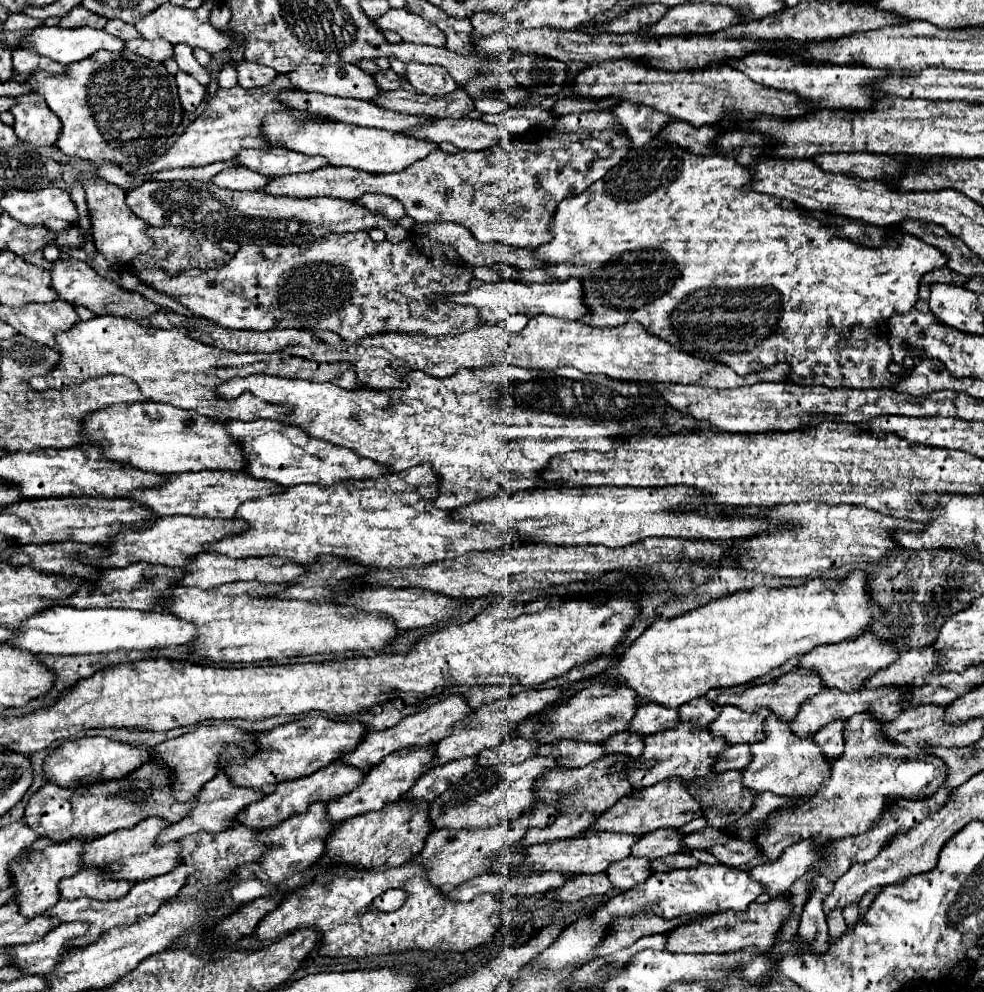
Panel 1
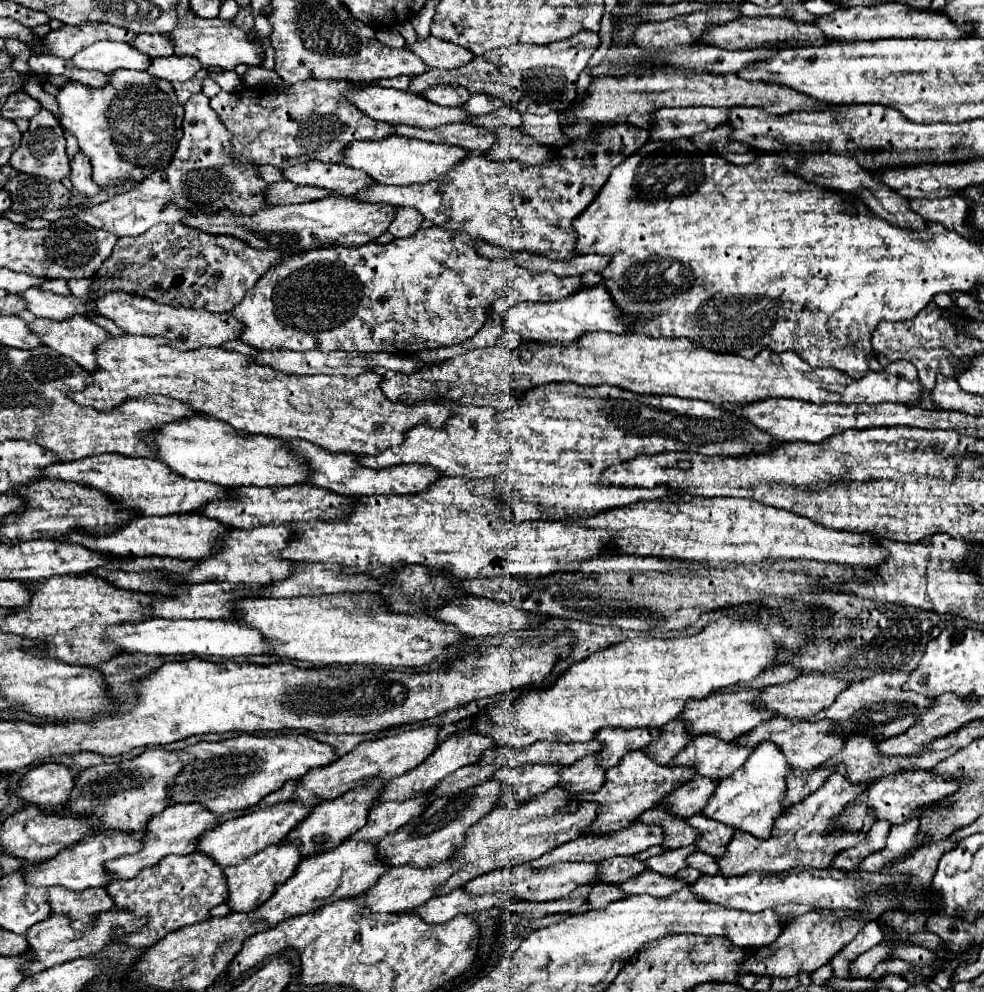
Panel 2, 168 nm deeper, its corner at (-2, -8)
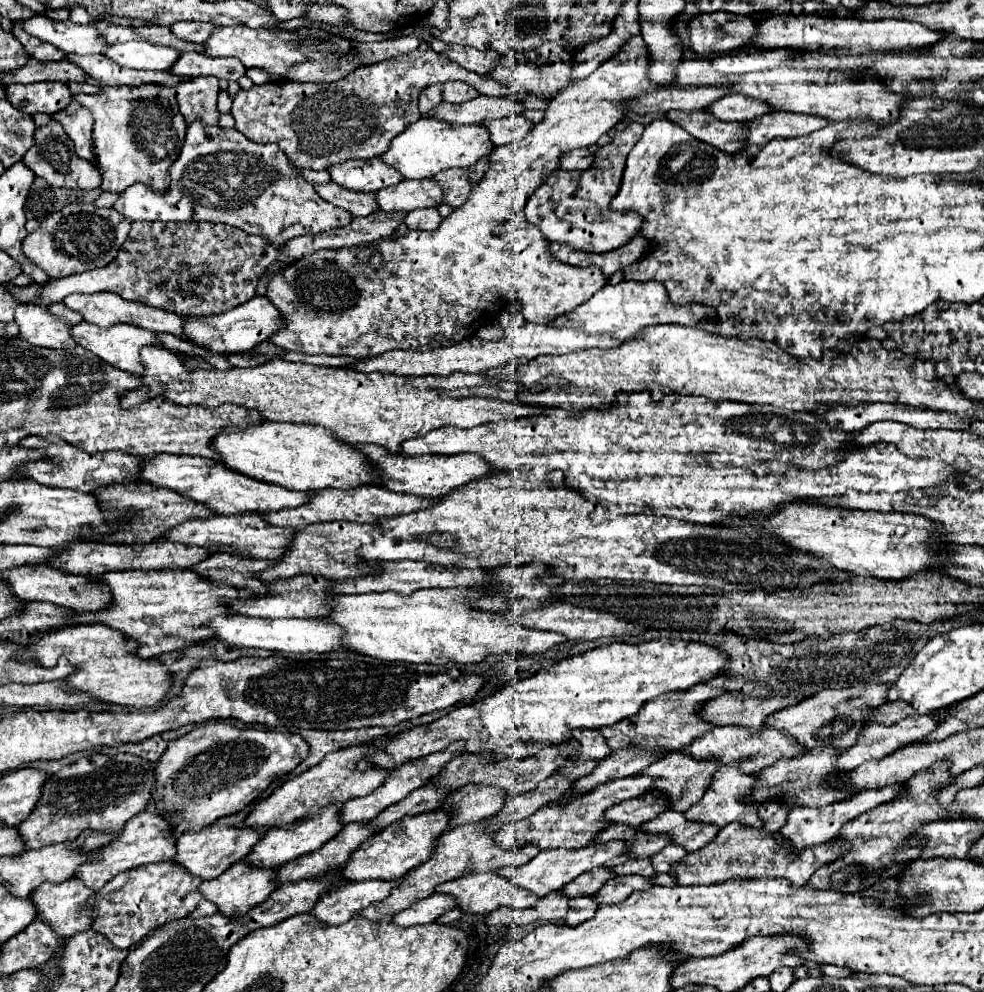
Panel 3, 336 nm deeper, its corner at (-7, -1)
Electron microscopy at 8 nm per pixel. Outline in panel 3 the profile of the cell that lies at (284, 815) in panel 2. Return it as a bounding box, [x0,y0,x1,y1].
[175,824,261,880]

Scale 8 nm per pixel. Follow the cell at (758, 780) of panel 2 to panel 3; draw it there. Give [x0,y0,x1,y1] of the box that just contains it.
[685,760,763,828]

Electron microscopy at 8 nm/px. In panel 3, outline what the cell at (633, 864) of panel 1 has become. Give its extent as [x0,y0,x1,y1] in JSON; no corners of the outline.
[565,894,599,926]

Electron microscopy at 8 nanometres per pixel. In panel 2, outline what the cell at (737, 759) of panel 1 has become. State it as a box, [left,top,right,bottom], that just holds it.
[662,775,718,819]

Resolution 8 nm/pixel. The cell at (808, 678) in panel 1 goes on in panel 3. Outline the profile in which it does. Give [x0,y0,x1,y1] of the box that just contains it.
[601,684,725,750]

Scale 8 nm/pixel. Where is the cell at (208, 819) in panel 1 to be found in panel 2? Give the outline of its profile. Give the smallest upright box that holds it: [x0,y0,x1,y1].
[106,805,216,881]

